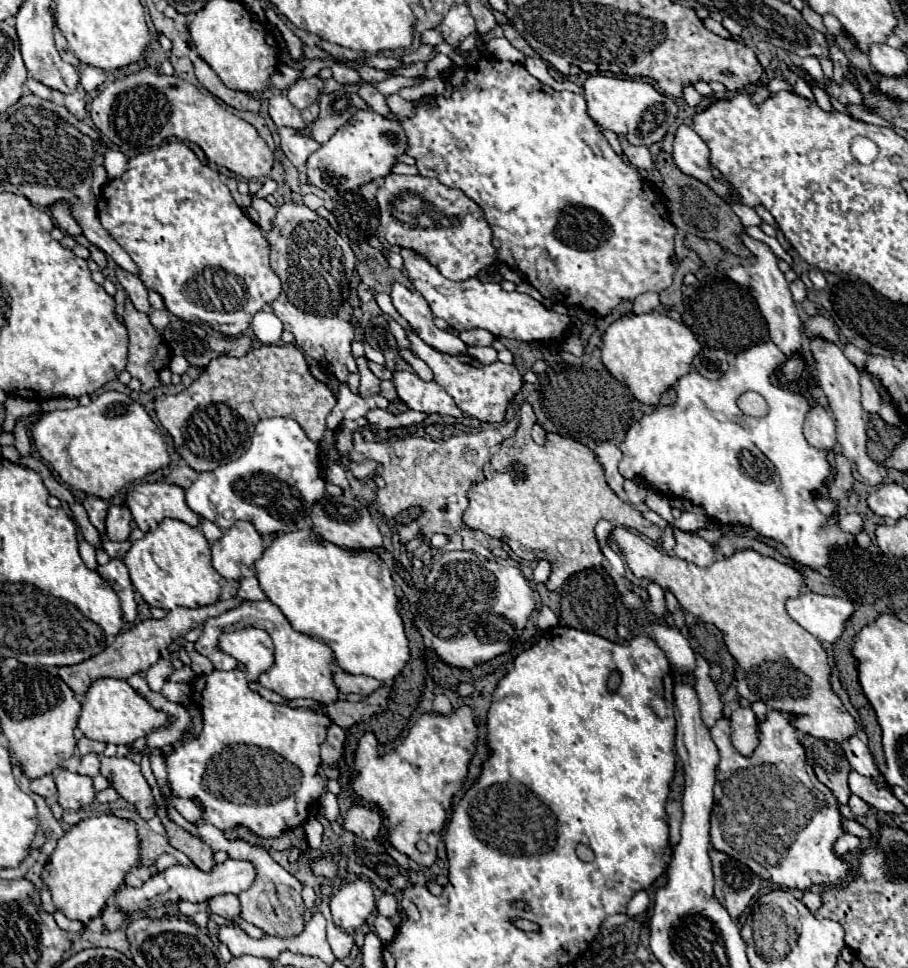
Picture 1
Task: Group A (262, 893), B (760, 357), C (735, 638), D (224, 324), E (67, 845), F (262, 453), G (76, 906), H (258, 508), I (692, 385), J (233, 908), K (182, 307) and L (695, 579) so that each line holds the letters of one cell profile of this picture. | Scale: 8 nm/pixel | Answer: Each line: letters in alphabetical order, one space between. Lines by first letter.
A
B I
C L
D K
E G
F H
J

